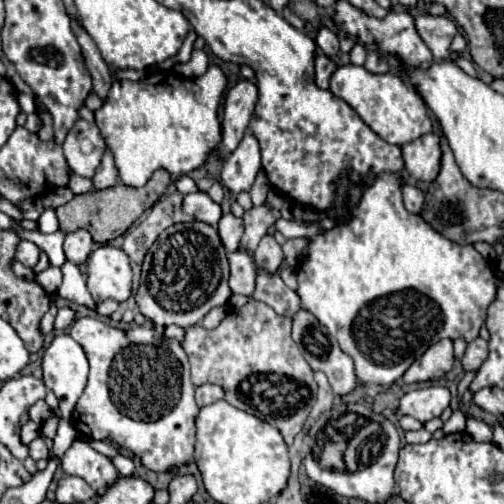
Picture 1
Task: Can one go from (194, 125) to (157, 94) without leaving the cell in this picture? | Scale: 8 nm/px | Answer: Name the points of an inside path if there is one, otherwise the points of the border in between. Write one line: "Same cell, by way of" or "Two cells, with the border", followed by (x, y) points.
Same cell, by way of (174, 110)

